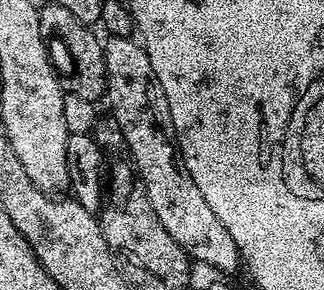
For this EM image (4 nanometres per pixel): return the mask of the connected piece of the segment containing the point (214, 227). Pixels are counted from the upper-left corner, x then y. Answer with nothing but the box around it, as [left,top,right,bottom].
[104,37,242,274]

